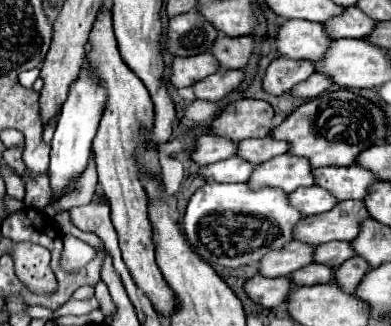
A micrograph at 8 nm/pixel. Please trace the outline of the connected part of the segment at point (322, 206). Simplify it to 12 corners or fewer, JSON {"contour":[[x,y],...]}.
{"contour":[[304,187],[288,195],[302,215],[330,211],[338,201],[322,187]]}

